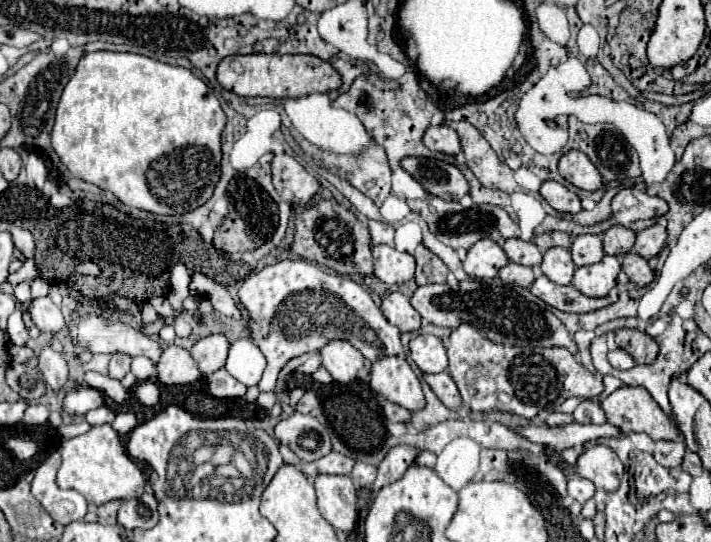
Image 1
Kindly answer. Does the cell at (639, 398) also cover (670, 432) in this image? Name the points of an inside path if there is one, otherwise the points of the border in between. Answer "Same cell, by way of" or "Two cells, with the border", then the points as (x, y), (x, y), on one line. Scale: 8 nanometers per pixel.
Same cell, by way of (649, 419)

